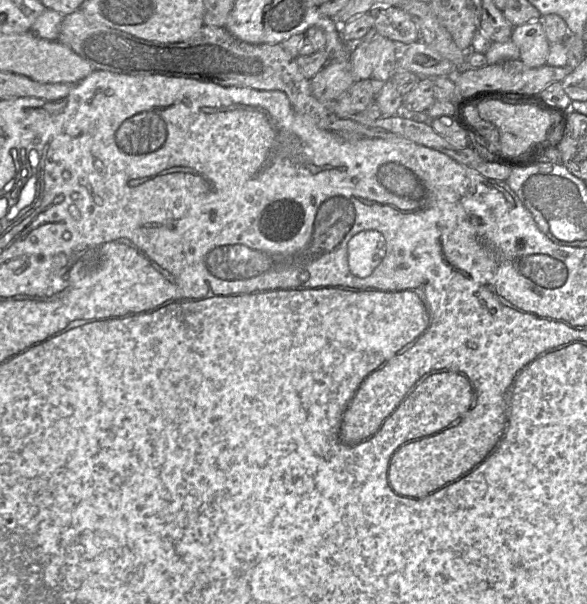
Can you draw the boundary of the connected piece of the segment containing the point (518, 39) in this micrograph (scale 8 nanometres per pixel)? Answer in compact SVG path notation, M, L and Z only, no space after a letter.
M540 18L513 27L511 40L520 51L519 59L529 68L547 64L550 43L546 38Z

